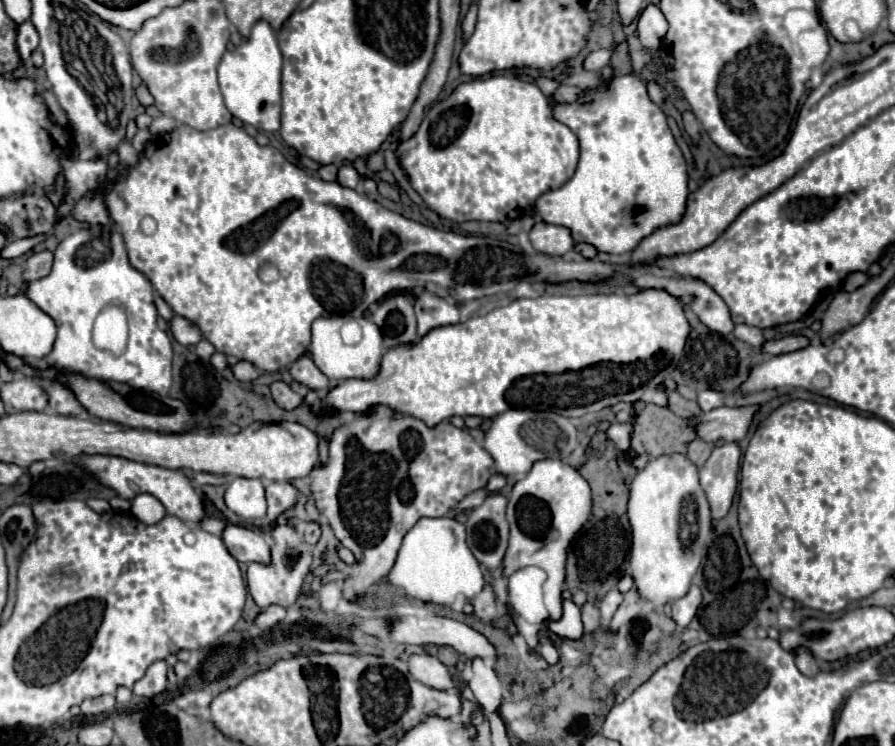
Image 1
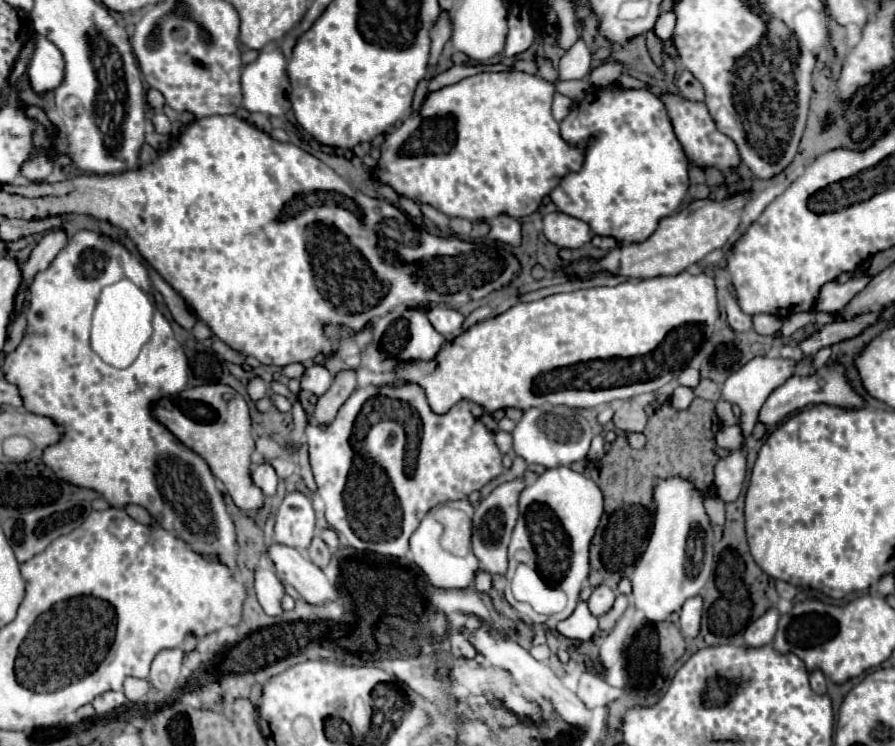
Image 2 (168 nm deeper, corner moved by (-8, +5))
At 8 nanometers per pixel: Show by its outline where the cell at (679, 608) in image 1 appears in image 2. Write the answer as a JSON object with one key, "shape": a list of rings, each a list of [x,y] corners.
{"shape":[[[691,597],[683,603],[681,607],[681,631],[685,637],[695,637],[699,633],[699,623],[701,623],[701,611],[703,611],[703,599]]]}

